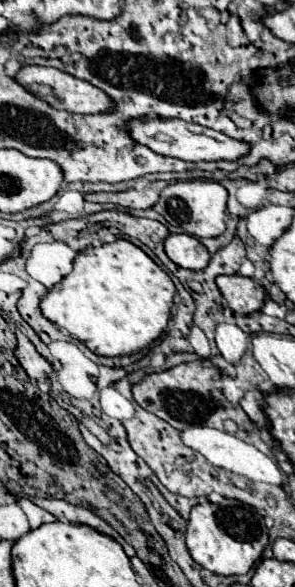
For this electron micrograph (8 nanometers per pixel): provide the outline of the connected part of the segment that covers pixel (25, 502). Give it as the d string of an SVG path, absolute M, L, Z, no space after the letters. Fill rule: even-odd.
M21 497L21 499L19 499L19 507L25 511L25 515L27 515L27 519L29 519L29 525L31 525L33 529L41 527L43 523L57 521L55 515L51 515L49 511L45 511L45 509L41 509L41 507L37 507L37 505L33 505L27 497Z

